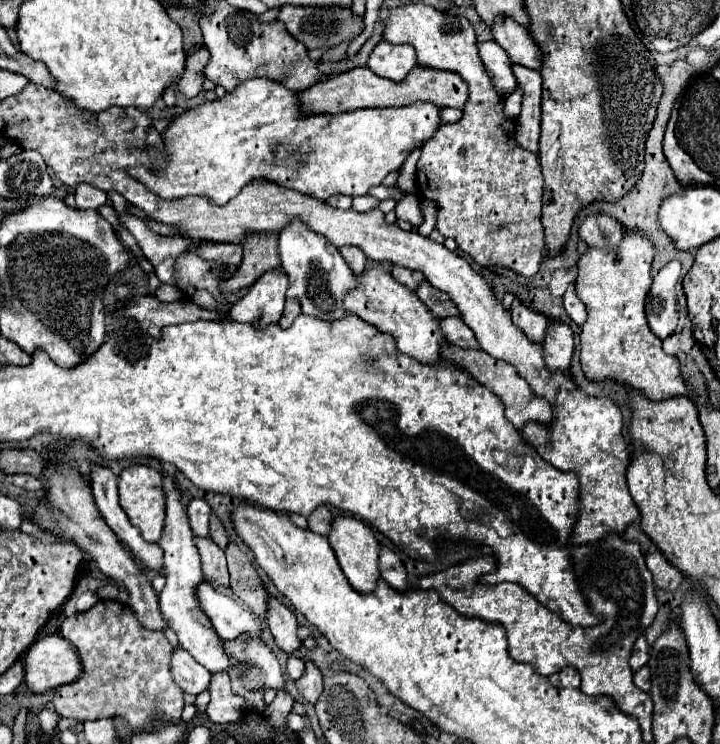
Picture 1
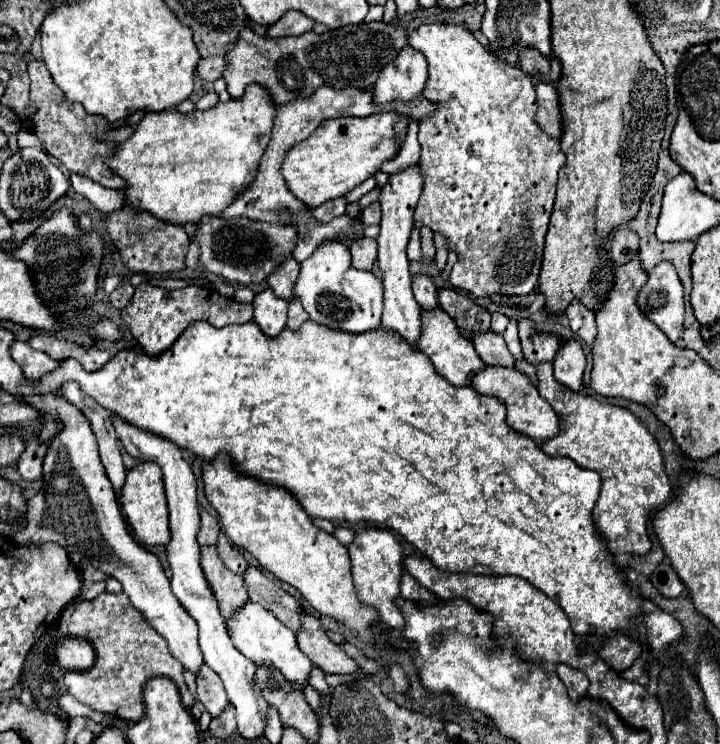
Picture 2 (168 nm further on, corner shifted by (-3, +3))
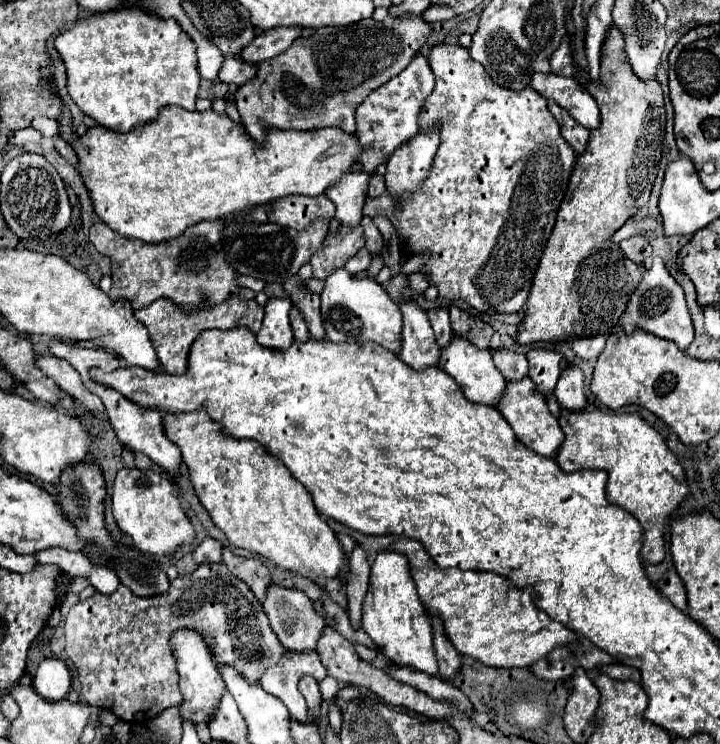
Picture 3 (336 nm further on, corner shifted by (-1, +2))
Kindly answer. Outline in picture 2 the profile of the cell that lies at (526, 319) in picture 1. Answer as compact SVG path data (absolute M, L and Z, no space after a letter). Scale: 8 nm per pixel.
M520 320L518 322L518 332L520 332L520 342L522 342L522 354L524 360L530 364L542 364L542 362L552 362L558 348L560 340L554 334L536 334L532 328L530 320Z

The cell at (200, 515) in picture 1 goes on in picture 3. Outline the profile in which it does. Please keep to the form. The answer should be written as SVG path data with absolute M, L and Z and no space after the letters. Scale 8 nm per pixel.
M210 535L194 549L194 561L196 563L218 563L222 561L222 543L212 539Z

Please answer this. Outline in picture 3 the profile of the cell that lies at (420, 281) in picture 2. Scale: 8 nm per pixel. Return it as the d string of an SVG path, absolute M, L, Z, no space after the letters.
M434 307L434 309L428 309L428 319L430 319L430 325L436 333L436 341L440 347L444 347L450 337L452 337L452 327L450 327L450 319L448 319L448 309L446 307Z

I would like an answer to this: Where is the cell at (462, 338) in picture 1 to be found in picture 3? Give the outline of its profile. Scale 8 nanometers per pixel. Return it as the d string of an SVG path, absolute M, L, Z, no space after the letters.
M488 349L492 355L492 361L496 365L496 369L508 379L508 381L518 381L522 377L526 377L528 373L528 361L526 355L522 353L514 353L510 349Z

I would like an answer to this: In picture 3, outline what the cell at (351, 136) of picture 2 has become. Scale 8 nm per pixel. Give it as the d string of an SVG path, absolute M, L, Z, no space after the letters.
M162 107L156 121L152 123L144 123L134 127L128 133L116 133L116 131L108 131L104 127L92 127L88 129L86 135L78 137L78 143L74 145L74 151L80 159L78 171L88 187L88 191L92 193L92 201L94 201L94 211L98 213L98 217L116 233L124 235L124 237L134 237L134 239L142 239L146 243L160 243L160 241L168 241L172 237L178 237L184 229L188 229L188 225L196 225L202 221L216 221L228 213L240 213L246 207L256 207L286 195L306 195L306 197L318 197L324 195L330 187L338 185L340 179L352 169L352 165L358 161L358 153L362 153L362 147L358 145L358 137L356 133L342 133L342 129L314 129L314 131L280 131L280 129L270 129L270 133L266 133L266 145L254 145L254 141L250 141L246 129L242 123L232 121L228 115L220 115L212 109L208 111L186 111L182 107Z

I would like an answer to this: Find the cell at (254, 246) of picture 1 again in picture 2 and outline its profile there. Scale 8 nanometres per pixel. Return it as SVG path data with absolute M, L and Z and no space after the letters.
M290 258L266 282L278 298L284 298L290 302L294 300L294 284L298 280L298 272L300 272L300 264L294 258Z

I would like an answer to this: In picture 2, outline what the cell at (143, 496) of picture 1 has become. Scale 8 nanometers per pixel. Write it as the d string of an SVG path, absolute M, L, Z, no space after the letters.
M140 462L132 470L128 470L122 492L120 492L120 506L140 542L144 542L148 546L166 546L170 542L168 502L166 502L166 494L164 494L162 472L156 464Z

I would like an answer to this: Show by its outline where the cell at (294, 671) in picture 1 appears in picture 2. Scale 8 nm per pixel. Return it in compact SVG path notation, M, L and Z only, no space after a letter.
M314 668L314 670L312 670L312 676L310 676L310 682L308 682L308 684L314 686L316 690L320 690L326 698L332 696L332 688L326 684L326 680L324 680L324 672L322 672L320 668Z

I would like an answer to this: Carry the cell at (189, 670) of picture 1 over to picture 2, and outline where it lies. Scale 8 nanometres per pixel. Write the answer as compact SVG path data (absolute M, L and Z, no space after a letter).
M204 666L200 670L200 676L196 676L196 684L198 684L198 700L210 712L212 718L218 718L228 706L228 696L220 676L212 668Z

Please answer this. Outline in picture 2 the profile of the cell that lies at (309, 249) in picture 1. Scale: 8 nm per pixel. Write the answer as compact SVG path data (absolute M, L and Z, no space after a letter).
M322 242L312 258L300 264L294 292L316 324L352 334L378 330L382 326L382 282L372 272L352 268L350 250L342 242Z

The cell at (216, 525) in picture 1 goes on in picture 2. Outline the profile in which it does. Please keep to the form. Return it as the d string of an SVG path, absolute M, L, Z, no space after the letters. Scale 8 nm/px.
M220 532L216 548L218 548L218 554L220 554L222 562L226 564L226 568L230 568L234 574L240 574L240 576L246 572L248 562L246 562L244 556L240 554L240 550L230 544L230 540L224 536L224 532Z

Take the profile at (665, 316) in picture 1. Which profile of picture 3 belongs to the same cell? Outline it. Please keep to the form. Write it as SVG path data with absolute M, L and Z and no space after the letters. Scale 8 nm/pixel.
M654 257L652 267L644 273L638 289L634 291L634 295L630 297L630 303L624 311L624 315L620 317L622 327L626 329L626 333L630 333L632 329L640 327L652 335L670 339L678 345L680 351L684 351L694 337L694 327L688 315L688 307L684 301L684 291L682 287L676 283L676 279L666 271L664 261L660 257Z

